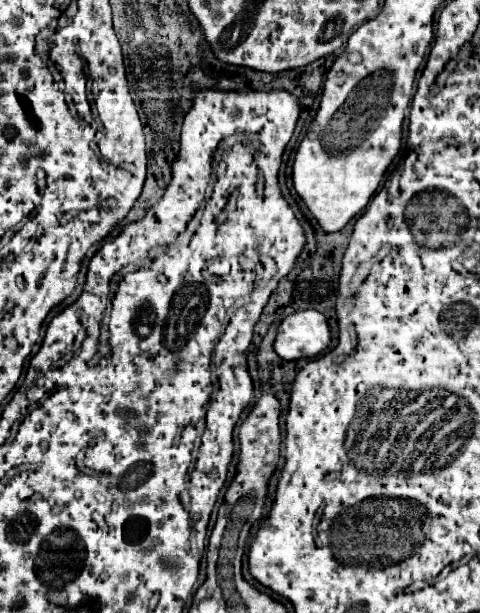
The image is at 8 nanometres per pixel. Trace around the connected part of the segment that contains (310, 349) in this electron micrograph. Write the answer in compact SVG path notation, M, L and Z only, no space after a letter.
M302 310L286 316L278 328L274 350L284 360L316 358L332 342L328 318L318 310Z

